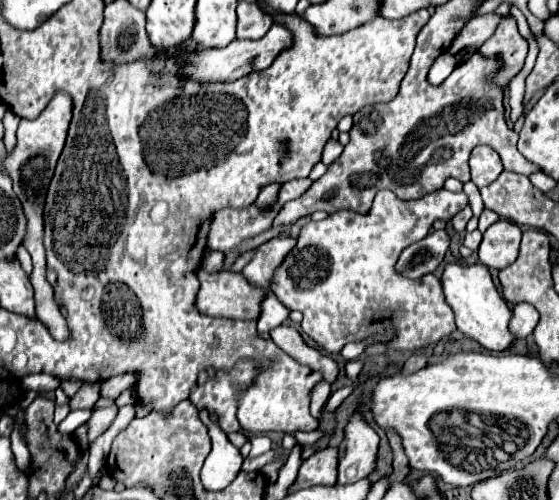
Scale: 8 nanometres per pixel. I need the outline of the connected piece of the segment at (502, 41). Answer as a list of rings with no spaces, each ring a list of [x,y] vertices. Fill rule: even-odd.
[[[513,17],[503,19],[503,23],[497,27],[491,39],[487,39],[479,51],[487,55],[501,53],[503,55],[503,69],[493,75],[493,81],[501,85],[503,89],[509,85],[509,81],[517,75],[517,71],[523,67],[523,61],[527,57],[527,45],[525,39],[517,31],[517,23]]]

